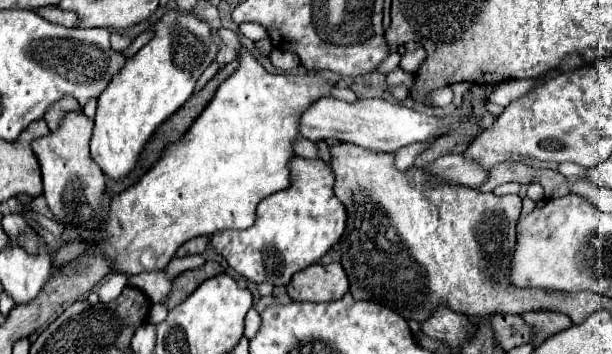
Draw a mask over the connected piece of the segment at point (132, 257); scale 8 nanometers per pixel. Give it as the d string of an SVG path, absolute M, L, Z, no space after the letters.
M240 49L240 67L234 75L230 75L216 91L212 103L204 109L204 115L200 119L196 119L196 123L188 129L188 135L184 135L184 139L180 139L178 143L172 143L170 147L166 147L162 159L132 187L128 187L126 191L122 191L120 195L116 195L112 201L110 201L110 213L108 213L108 219L106 223L102 225L102 231L104 231L104 239L96 245L88 245L88 243L68 243L64 245L58 253L56 253L56 263L58 265L70 265L72 261L76 261L80 255L84 255L86 251L90 253L104 253L108 255L112 261L114 261L114 271L120 271L120 273L126 273L126 275L134 275L134 273L142 273L142 271L160 271L160 269L166 269L166 265L170 263L170 259L174 257L174 253L178 251L180 245L184 245L186 241L194 239L194 237L200 237L200 235L206 235L206 237L212 237L214 233L218 231L228 231L228 229L248 229L254 219L256 219L256 205L272 195L272 193L278 193L278 191L284 191L286 187L290 187L292 179L290 179L290 161L294 157L294 141L300 139L300 117L302 113L318 99L322 97L332 97L332 89L336 87L332 81L320 77L320 75L284 75L284 73L268 73L248 51Z

